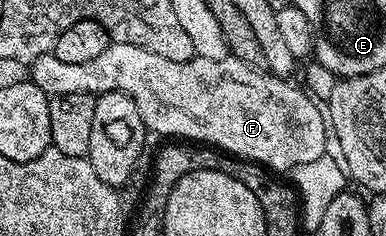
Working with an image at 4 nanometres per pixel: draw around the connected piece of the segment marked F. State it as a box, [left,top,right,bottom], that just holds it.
[30,42,330,172]

